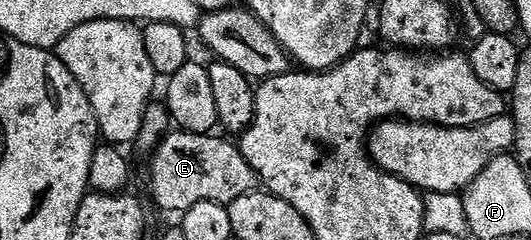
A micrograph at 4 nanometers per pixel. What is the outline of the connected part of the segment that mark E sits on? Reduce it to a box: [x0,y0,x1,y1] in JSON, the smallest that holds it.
[150,130,257,214]

